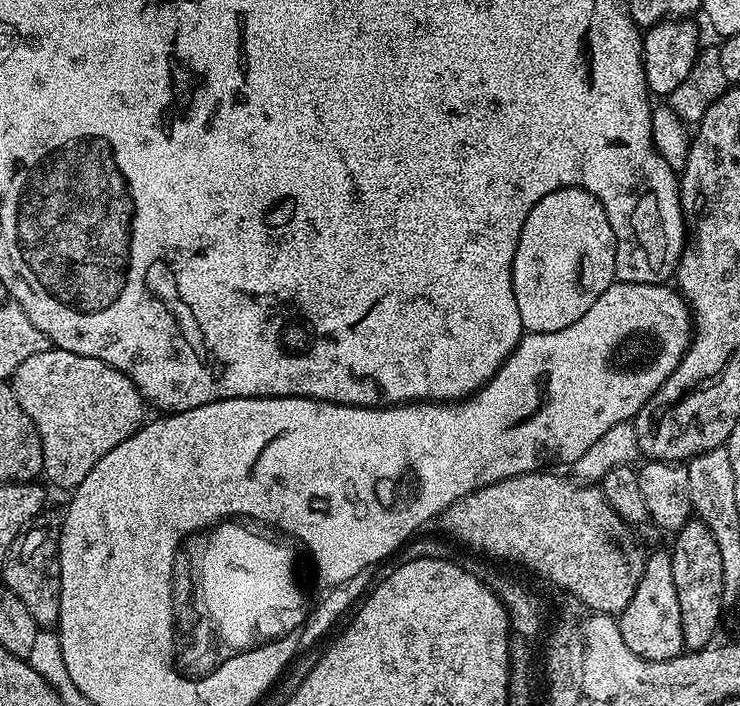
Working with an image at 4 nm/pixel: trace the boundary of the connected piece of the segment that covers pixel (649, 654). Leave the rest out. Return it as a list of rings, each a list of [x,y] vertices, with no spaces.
[[[671,551],[656,552],[644,561],[642,578],[634,598],[618,617],[622,642],[647,660],[672,660],[685,651],[682,638],[682,614],[678,610],[678,590],[674,590]]]

